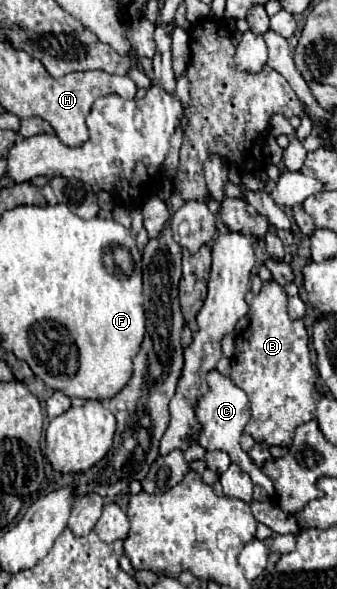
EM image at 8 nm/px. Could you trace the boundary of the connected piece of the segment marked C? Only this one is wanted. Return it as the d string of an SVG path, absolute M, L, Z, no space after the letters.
M212 370L206 374L210 392L206 396L200 398L198 406L196 406L196 416L198 422L202 424L202 432L196 436L196 444L204 446L206 450L224 450L228 452L230 460L236 462L244 472L248 472L252 476L254 482L254 500L258 502L270 502L274 498L274 486L270 482L268 476L264 476L260 472L260 468L256 468L256 464L250 460L250 456L240 448L240 436L244 432L246 422L250 420L250 402L244 390L240 390L230 378L222 376L220 372Z

